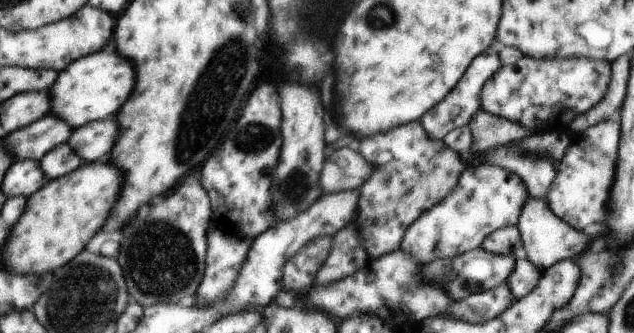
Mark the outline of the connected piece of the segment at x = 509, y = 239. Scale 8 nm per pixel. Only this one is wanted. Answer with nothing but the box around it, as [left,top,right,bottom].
[481,225,525,260]

